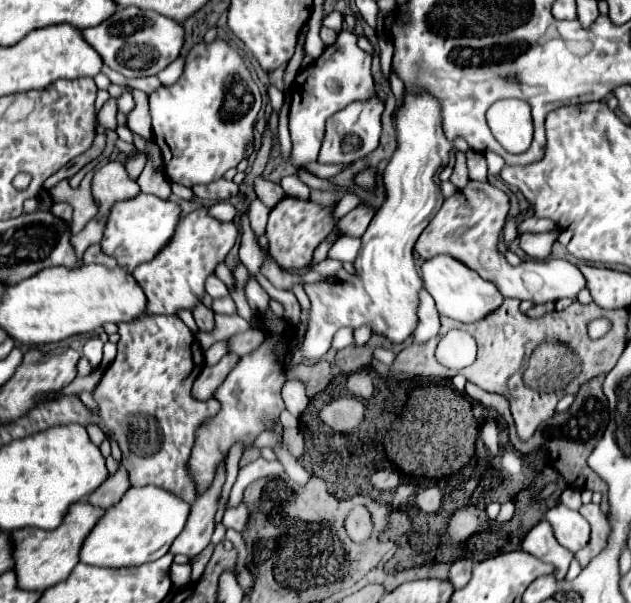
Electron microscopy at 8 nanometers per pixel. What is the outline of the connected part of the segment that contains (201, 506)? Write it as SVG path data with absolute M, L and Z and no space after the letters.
M221 461L219 469L215 471L215 479L211 487L199 497L199 501L191 505L187 525L183 533L175 539L175 545L171 547L173 555L183 553L187 557L195 557L209 545L213 529L215 529L215 513L219 507L225 479L227 479L227 469L225 469L225 461Z

